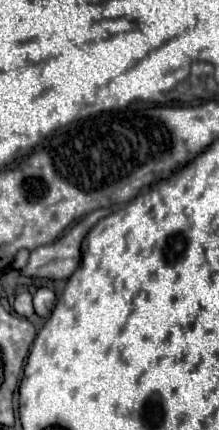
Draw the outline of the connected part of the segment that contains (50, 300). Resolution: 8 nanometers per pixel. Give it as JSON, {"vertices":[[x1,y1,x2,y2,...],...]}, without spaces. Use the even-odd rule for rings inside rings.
{"vertices":[[40,288,40,290,34,294,34,310,36,310,38,316,48,318,50,312,54,310,54,306,56,306,56,296,54,296,52,290]]}

